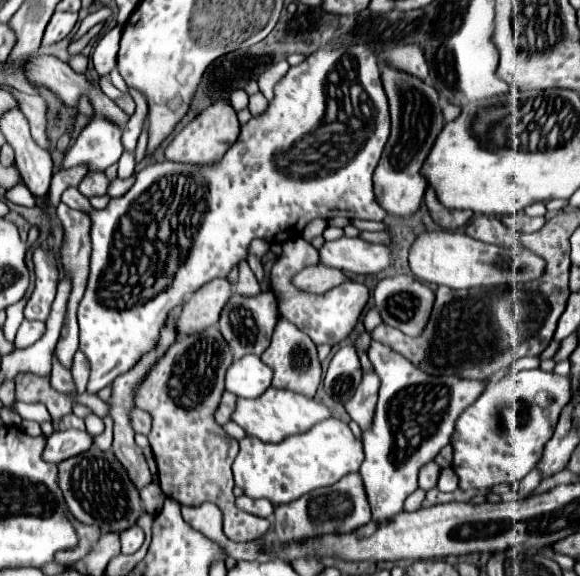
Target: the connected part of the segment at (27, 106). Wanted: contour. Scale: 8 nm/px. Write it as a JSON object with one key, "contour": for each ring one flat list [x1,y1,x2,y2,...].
{"contour":[[17,91,17,99,19,99,23,115,29,121,31,137,35,139,37,145,41,145,43,149,49,149,51,141,47,135,47,101,39,95,25,95,19,91]]}

